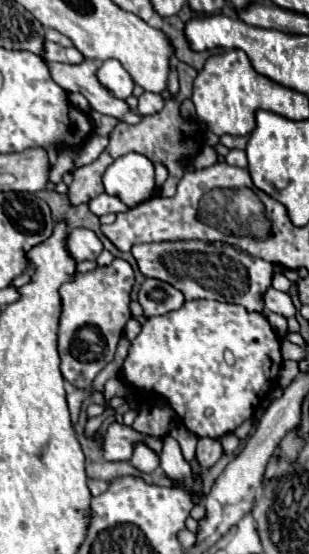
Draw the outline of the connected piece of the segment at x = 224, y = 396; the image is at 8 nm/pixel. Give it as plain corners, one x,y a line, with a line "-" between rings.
190,300
174,312
146,320
142,332
132,340
122,376
138,394
156,394
162,398
192,434
222,438
252,418
264,396
278,384
280,368
280,338
262,312
248,312
228,302

